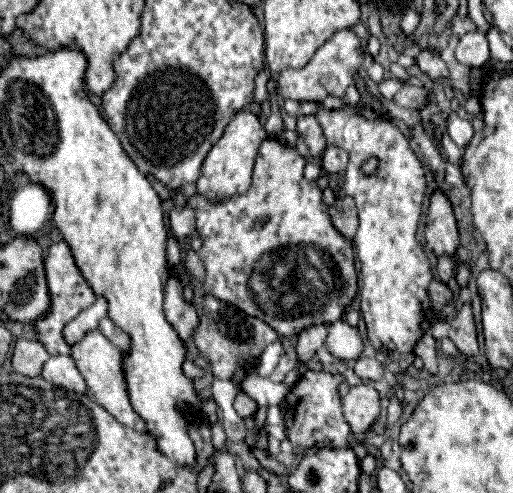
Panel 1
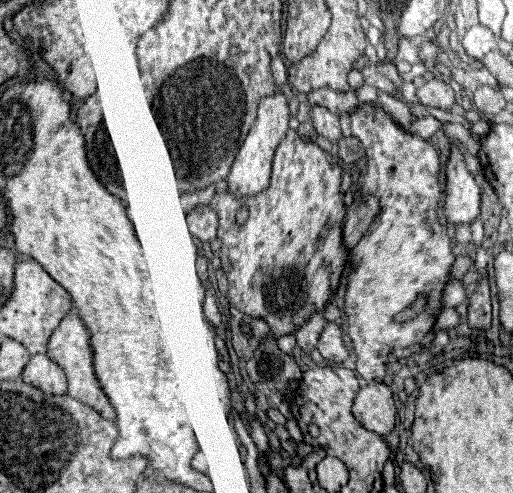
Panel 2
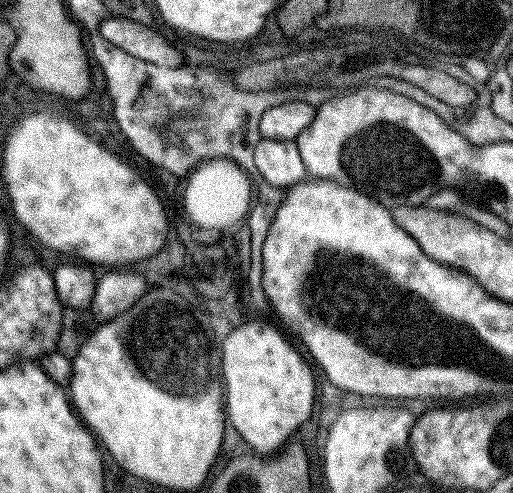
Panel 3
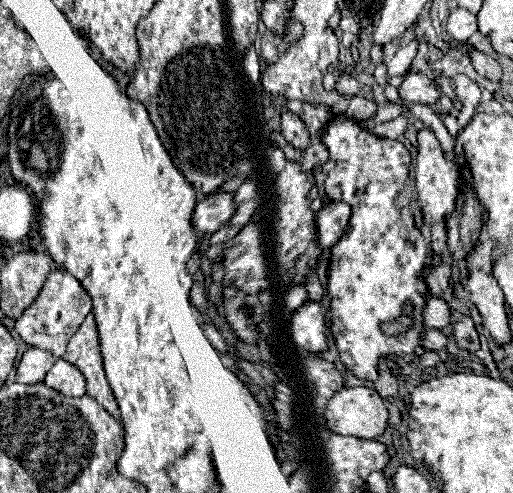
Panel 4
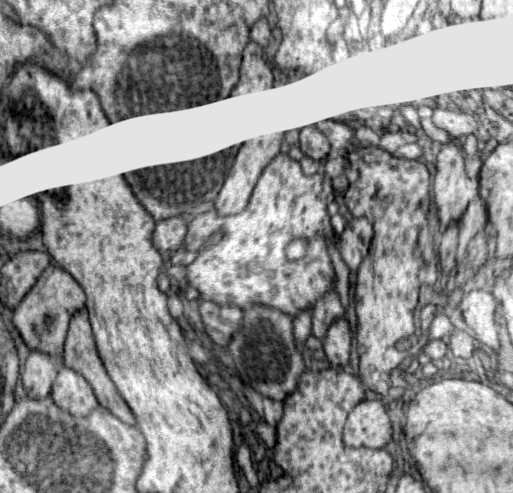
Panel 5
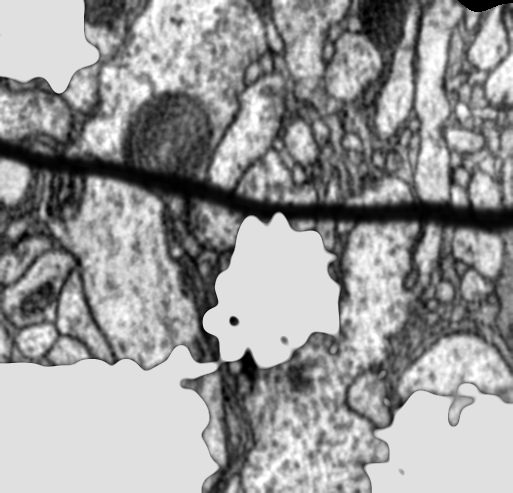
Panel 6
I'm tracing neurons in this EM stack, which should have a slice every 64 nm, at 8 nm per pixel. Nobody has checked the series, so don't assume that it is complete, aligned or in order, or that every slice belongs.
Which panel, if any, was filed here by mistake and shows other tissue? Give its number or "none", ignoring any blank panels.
3

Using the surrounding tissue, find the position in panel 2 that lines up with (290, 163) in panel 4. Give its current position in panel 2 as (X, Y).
(322, 154)

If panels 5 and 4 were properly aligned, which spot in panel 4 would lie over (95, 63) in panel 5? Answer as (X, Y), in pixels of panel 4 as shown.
(138, 75)

